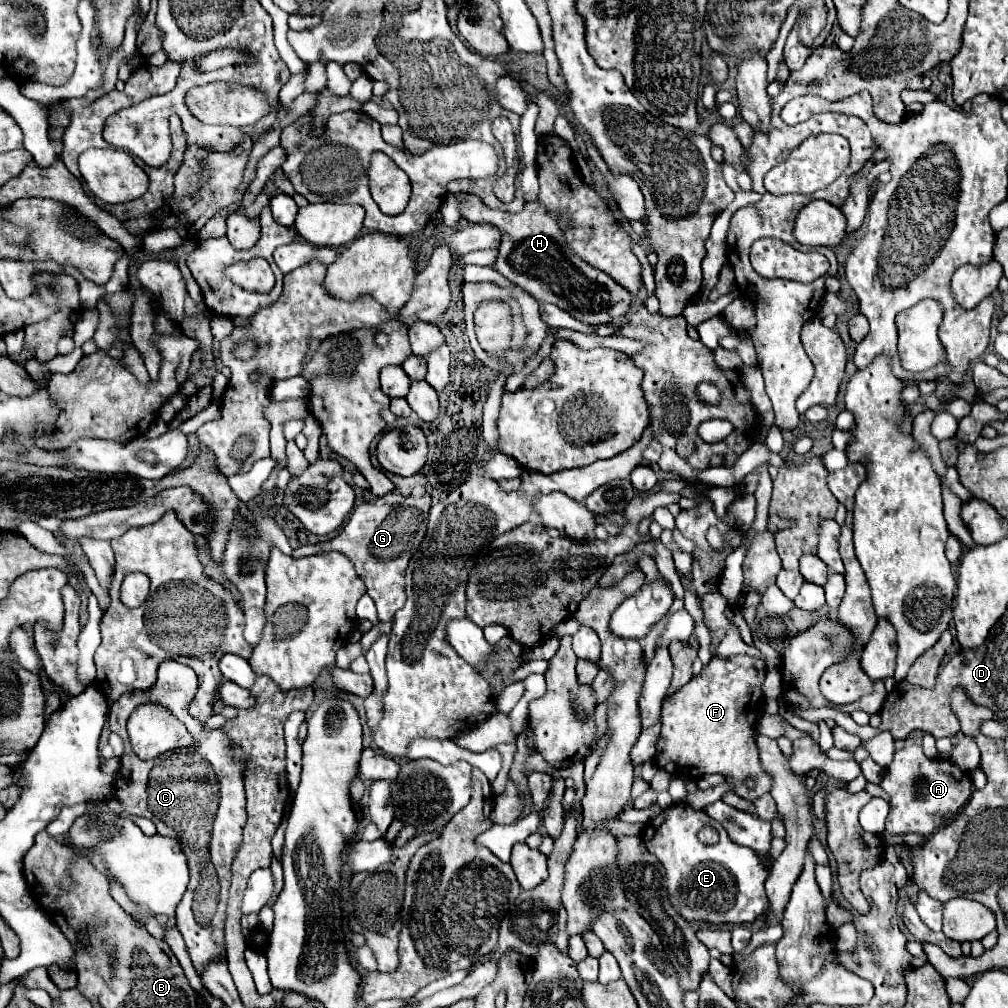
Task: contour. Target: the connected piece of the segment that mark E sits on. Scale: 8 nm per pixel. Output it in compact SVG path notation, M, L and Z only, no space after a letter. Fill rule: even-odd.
M675 803L669 809L665 809L659 819L653 819L651 823L645 825L643 829L643 841L647 845L647 851L657 855L661 865L665 867L667 875L667 889L669 889L669 899L673 907L687 919L687 921L705 921L705 923L749 923L755 921L761 913L767 909L767 893L765 893L765 879L767 871L761 867L759 857L737 843L733 843L727 835L724 827L707 817L705 811L695 811L687 803ZM703 825L711 825L719 834L717 845L703 845L697 839L697 833Z

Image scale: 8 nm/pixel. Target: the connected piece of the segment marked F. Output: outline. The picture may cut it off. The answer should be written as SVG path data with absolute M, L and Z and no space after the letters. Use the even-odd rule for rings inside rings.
M713 655L709 665L703 667L699 675L693 675L687 685L683 685L673 695L665 697L663 701L663 713L661 713L661 733L657 741L657 752L655 759L657 764L671 773L673 777L687 777L687 779L701 779L709 773L719 773L725 777L725 781L731 785L733 793L755 801L771 791L771 775L763 769L759 761L759 749L755 741L757 733L757 721L765 713L763 703L763 681L765 681L766 666L763 660L749 657L749 655L733 655L733 657L717 657ZM753 777L757 787L749 791L745 787L745 779Z

